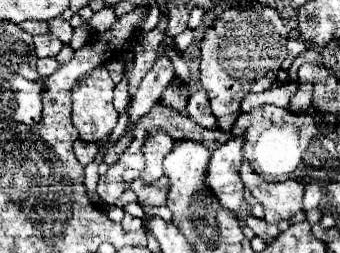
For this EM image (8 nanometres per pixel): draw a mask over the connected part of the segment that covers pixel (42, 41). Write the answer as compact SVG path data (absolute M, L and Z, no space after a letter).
M52 33L34 37L34 51L38 57L56 57L62 47L64 47L62 41L58 37L54 37Z

